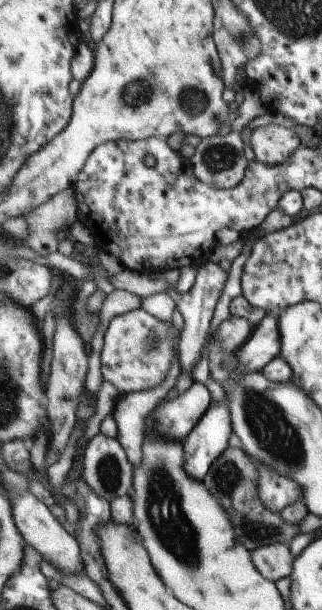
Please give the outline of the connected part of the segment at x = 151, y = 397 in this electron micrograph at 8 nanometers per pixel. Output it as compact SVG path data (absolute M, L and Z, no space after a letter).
M181 355L175 358L175 366L171 368L170 378L159 388L151 388L147 392L134 392L119 395L114 403L112 417L117 425L116 439L126 449L127 456L134 466L139 466L143 460L143 440L147 416L152 414L161 400L165 400L171 388L177 384L181 374Z

